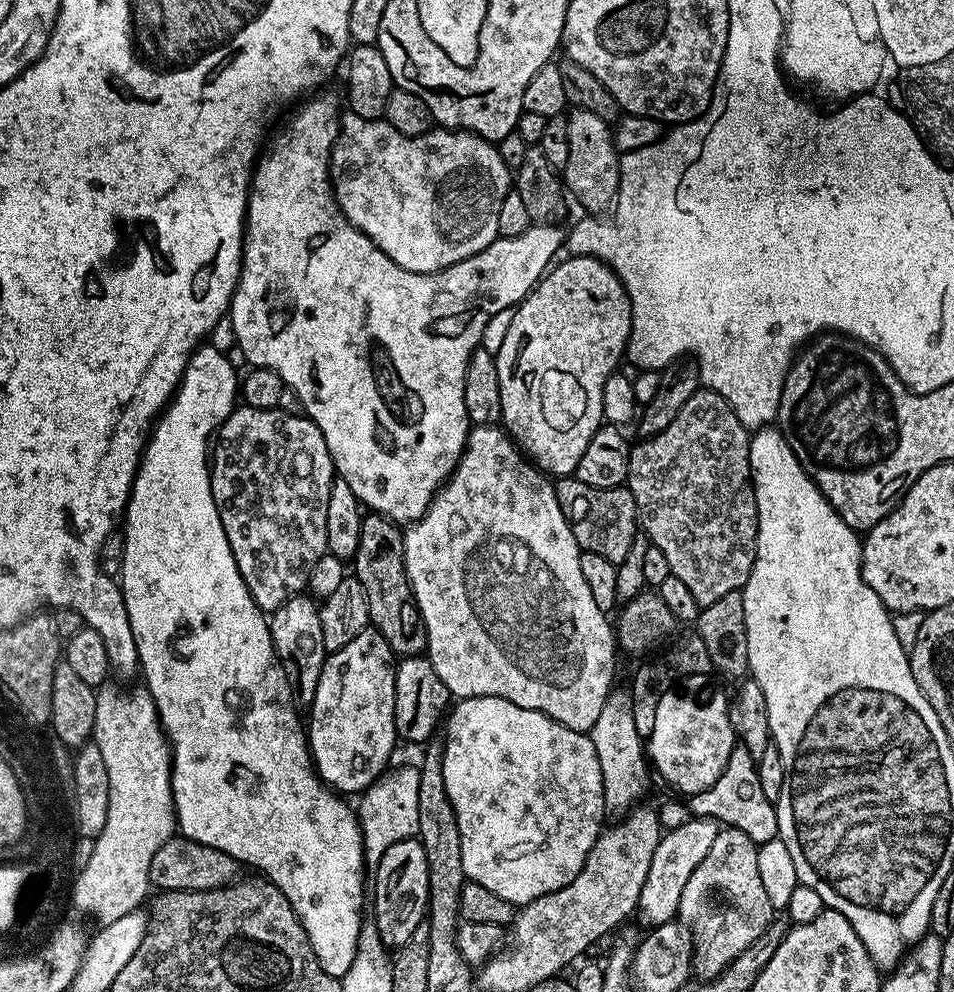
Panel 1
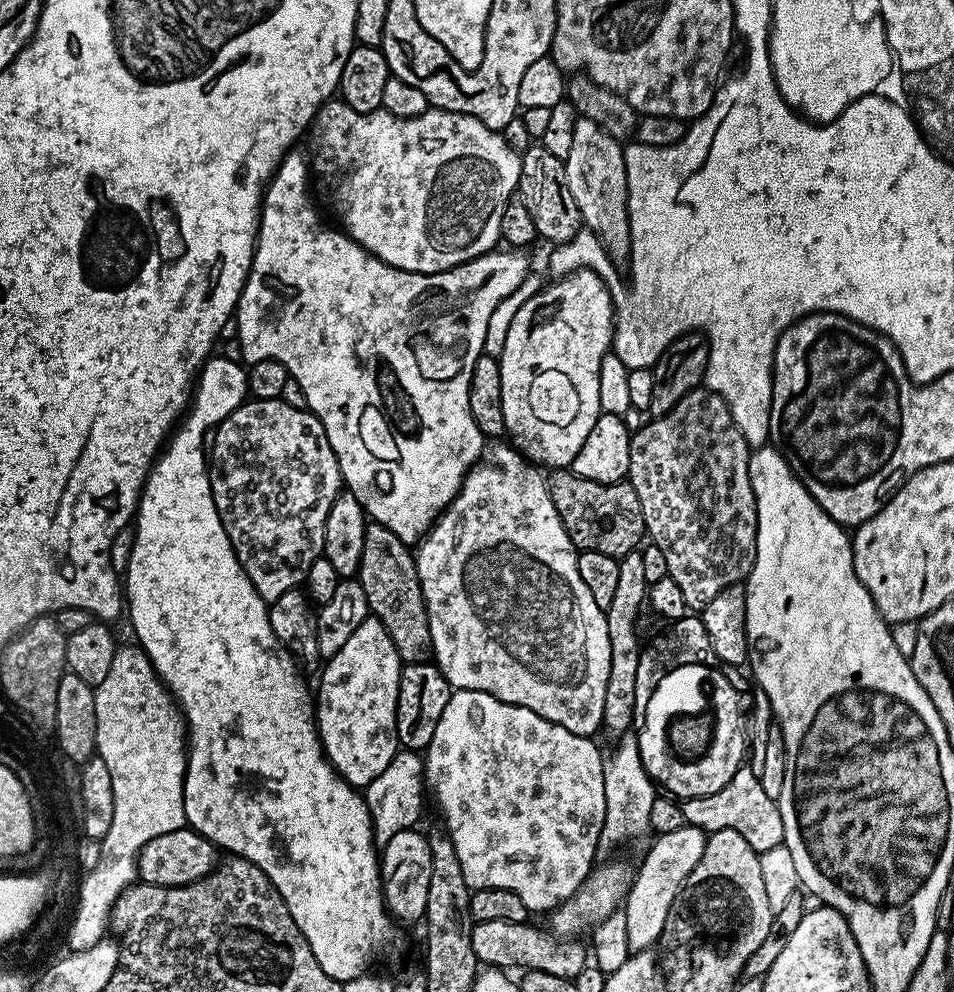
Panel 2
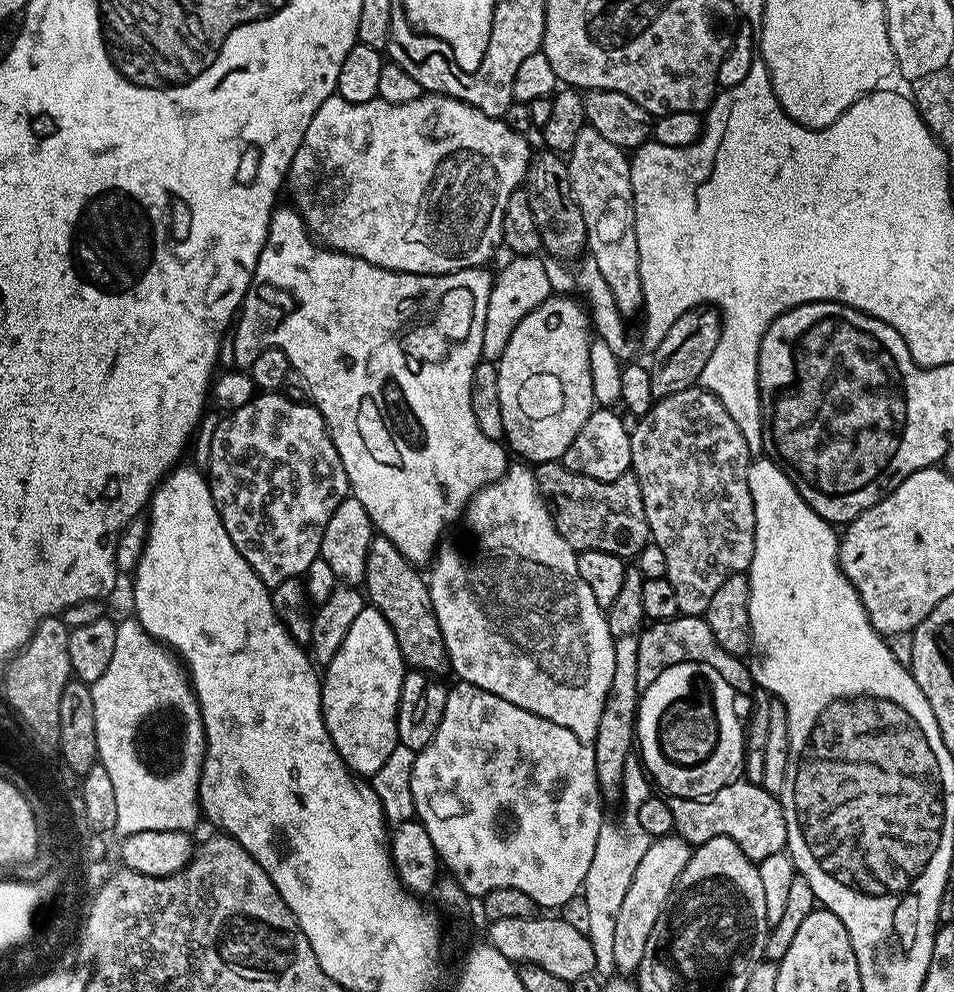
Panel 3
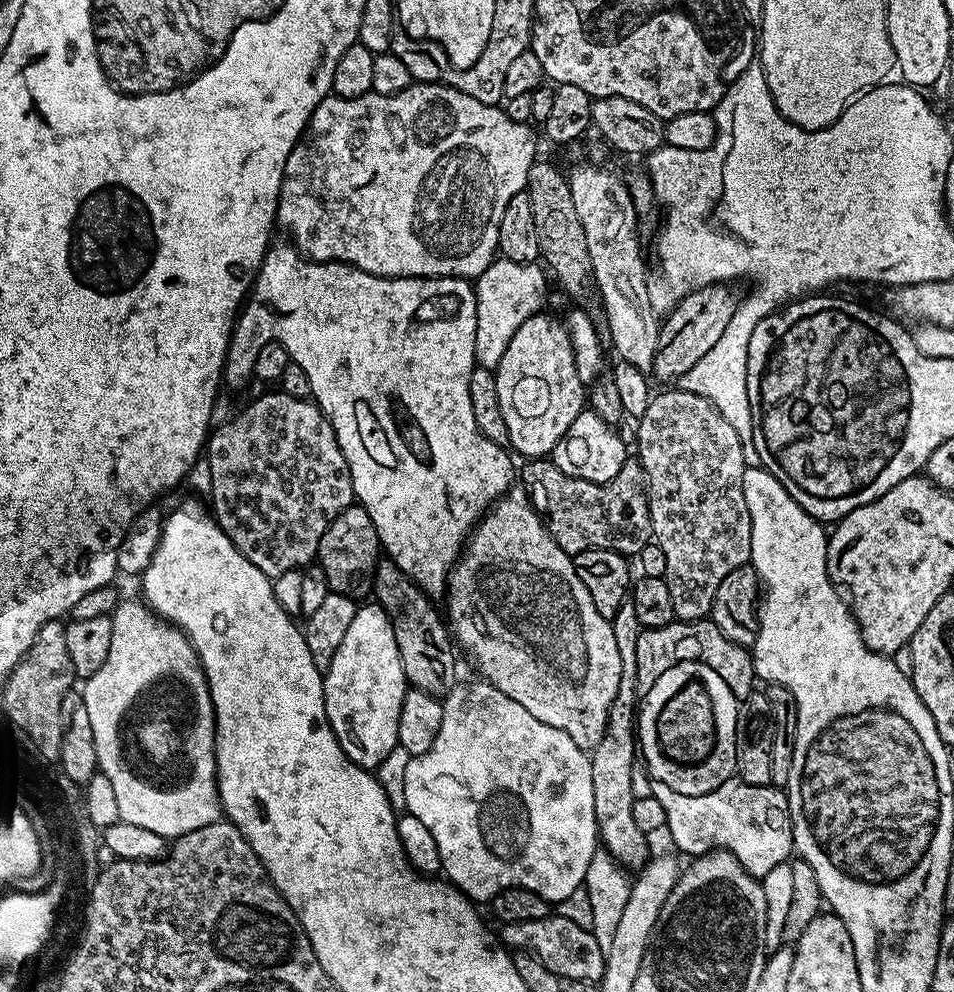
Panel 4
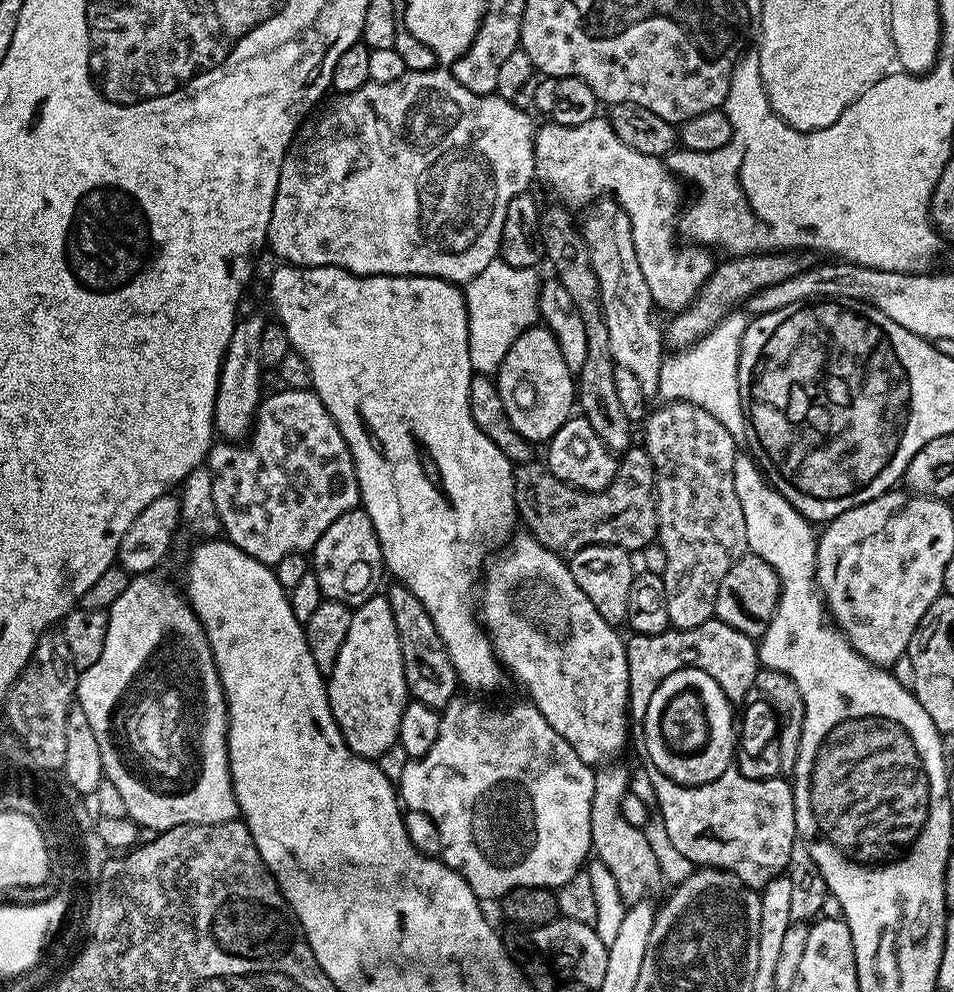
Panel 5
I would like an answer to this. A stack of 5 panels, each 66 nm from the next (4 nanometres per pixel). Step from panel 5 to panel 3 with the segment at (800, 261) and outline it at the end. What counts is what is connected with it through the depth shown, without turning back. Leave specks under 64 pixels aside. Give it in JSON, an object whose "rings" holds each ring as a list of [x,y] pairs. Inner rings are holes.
{"rings":[[[712,306],[692,308],[674,322],[662,342],[650,352],[650,390],[654,390],[657,398],[678,394],[678,390],[691,388],[699,381],[706,362],[710,362],[710,354],[714,354],[714,346],[718,346],[721,323],[719,311]]]}

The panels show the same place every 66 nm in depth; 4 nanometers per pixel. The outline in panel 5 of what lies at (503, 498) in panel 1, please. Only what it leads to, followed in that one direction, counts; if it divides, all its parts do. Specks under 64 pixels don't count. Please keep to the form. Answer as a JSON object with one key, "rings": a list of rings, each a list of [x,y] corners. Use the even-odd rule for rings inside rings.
{"rings":[[[520,531],[511,537],[512,541],[509,539],[499,549],[501,552],[497,556],[489,555],[483,565],[482,582],[484,580],[484,585],[480,584],[478,588],[479,619],[482,621],[483,627],[490,633],[490,639],[498,653],[501,665],[511,675],[513,672],[520,679],[521,686],[528,691],[527,699],[530,703],[544,715],[546,722],[550,722],[550,726],[554,726],[554,730],[558,730],[558,734],[562,734],[562,738],[566,738],[566,742],[570,742],[570,746],[574,746],[574,750],[578,754],[578,758],[582,758],[582,762],[599,766],[619,757],[616,755],[623,750],[624,743],[628,740],[630,705],[628,702],[628,650],[625,637],[623,635],[620,637],[616,633],[619,631],[613,625],[608,624],[606,618],[602,618],[602,614],[598,614],[598,610],[594,610],[594,602],[590,602],[590,598],[586,598],[586,594],[582,594],[582,586],[578,586],[578,582],[574,582],[574,574],[568,569],[565,557],[542,546],[542,542],[538,542],[531,532]]]}

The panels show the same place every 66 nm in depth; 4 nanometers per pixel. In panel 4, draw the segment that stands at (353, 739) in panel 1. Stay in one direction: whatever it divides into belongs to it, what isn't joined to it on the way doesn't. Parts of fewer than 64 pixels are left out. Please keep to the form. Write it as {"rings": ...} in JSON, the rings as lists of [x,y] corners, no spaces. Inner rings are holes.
{"rings":[[[364,602],[357,607],[346,638],[342,638],[342,646],[338,646],[338,654],[323,677],[326,718],[342,750],[358,766],[375,770],[398,746],[398,714],[402,714],[406,691],[394,626],[379,604]]]}

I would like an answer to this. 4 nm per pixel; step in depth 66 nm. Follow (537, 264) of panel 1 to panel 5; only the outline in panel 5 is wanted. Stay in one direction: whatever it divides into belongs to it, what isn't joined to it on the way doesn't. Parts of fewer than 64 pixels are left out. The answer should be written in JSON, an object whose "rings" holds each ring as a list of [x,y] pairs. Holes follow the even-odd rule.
{"rings":[[[281,263],[279,267],[273,270],[272,281],[268,284],[268,296],[272,299],[273,310],[276,311],[275,319],[280,327],[286,330],[289,345],[300,352],[302,358],[306,358],[312,371],[312,388],[326,406],[330,418],[334,418],[338,430],[342,430],[342,438],[346,438],[358,474],[362,507],[367,512],[370,522],[374,522],[385,569],[391,575],[393,572],[396,575],[393,577],[407,586],[418,597],[418,602],[426,606],[426,614],[434,618],[434,626],[438,626],[438,634],[442,634],[442,642],[446,642],[446,654],[450,654],[450,662],[454,662],[457,681],[463,687],[465,684],[469,688],[465,689],[472,694],[494,691],[499,686],[500,679],[506,676],[506,672],[498,659],[489,633],[478,623],[473,601],[471,604],[468,599],[471,596],[473,599],[474,587],[482,572],[482,561],[489,551],[487,548],[491,544],[499,545],[505,541],[504,532],[511,533],[517,527],[515,524],[518,524],[518,513],[514,498],[513,461],[508,460],[506,454],[502,454],[502,450],[498,450],[498,446],[494,446],[494,442],[490,442],[490,438],[482,434],[482,430],[478,430],[470,414],[468,395],[474,371],[468,345],[465,293],[450,281],[439,280],[433,276],[355,276],[352,272],[330,266],[301,268],[298,264]],[[244,320],[237,323],[224,351],[224,365],[220,368],[220,385],[216,391],[215,431],[220,432],[225,441],[240,442],[251,433],[254,427],[256,409],[262,399],[262,365],[258,354],[258,342],[265,321]]]}

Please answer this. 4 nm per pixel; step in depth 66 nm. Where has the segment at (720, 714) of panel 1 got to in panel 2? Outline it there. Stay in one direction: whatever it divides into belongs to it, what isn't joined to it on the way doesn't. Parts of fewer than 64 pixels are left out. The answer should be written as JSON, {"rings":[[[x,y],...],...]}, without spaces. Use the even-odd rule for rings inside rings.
{"rings":[[[695,663],[695,664],[688,664],[686,666],[676,666],[674,670],[670,670],[666,674],[663,675],[663,677],[659,680],[658,686],[656,686],[652,691],[649,693],[649,698],[647,702],[647,708],[646,708],[646,714],[644,717],[642,717],[642,723],[644,724],[640,728],[640,732],[637,731],[636,737],[639,742],[639,754],[641,756],[641,760],[643,762],[643,766],[645,770],[647,771],[649,778],[651,781],[657,782],[657,780],[667,789],[665,790],[671,797],[674,797],[675,799],[678,800],[696,800],[698,797],[708,797],[708,796],[713,796],[714,794],[718,793],[719,790],[722,790],[722,787],[726,785],[726,783],[730,782],[731,778],[734,778],[734,774],[737,773],[738,769],[743,767],[745,758],[746,758],[746,753],[748,750],[748,740],[746,737],[746,732],[745,732],[745,738],[744,738],[744,732],[742,730],[742,724],[740,722],[740,714],[738,712],[738,696],[740,696],[739,691],[733,686],[731,682],[726,678],[726,676],[723,674],[723,671],[716,666],[713,665],[706,665],[706,664],[700,664],[700,663]]]}

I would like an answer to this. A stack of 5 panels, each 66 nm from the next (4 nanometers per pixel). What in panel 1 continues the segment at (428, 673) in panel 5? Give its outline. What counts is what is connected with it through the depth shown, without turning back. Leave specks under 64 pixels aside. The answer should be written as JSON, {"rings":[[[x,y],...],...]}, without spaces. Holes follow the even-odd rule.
{"rings":[[[368,514],[360,521],[358,550],[354,557],[354,575],[366,590],[366,606],[371,627],[386,638],[397,657],[418,656],[427,649],[428,635],[420,617],[404,565],[404,533],[395,520]]]}

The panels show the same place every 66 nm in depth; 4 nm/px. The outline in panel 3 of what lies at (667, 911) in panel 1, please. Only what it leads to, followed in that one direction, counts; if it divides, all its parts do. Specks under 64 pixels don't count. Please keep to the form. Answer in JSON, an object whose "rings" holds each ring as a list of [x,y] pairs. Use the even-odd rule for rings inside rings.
{"rings":[[[675,834],[653,839],[638,870],[634,872],[633,881],[622,901],[618,922],[615,925],[614,962],[620,974],[635,973],[642,962],[642,954],[646,954],[646,942],[650,939],[650,930],[654,930],[654,922],[658,922],[658,914],[668,904],[672,892],[676,889],[682,870],[686,870],[686,862],[690,862],[693,845]]]}

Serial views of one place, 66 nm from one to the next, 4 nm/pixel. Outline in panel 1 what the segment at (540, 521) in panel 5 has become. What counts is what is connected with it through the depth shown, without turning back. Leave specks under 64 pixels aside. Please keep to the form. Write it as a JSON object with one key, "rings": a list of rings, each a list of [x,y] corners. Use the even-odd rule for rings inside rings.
{"rings":[[[560,478],[554,484],[558,506],[562,506],[562,514],[578,542],[578,546],[585,552],[602,554],[610,563],[618,565],[626,558],[626,550],[630,550],[630,542],[638,534],[638,513],[636,503],[632,497],[632,491],[626,486],[618,488],[595,488],[586,486],[575,478]]]}

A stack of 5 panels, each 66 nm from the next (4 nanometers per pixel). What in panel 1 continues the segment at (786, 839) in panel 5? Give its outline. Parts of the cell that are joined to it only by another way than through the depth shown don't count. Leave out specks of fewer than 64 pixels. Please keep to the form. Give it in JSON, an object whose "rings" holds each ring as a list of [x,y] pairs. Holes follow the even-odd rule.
{"rings":[[[736,744],[721,777],[709,789],[689,795],[686,803],[693,817],[710,816],[721,825],[740,828],[757,846],[777,839],[776,805],[766,798],[766,794],[762,794],[762,782],[758,782],[756,773],[756,760],[744,744]]]}

